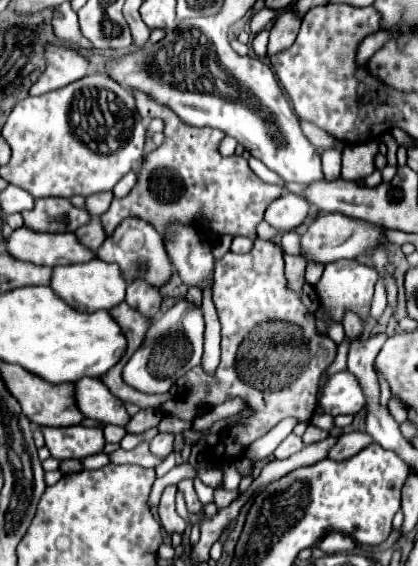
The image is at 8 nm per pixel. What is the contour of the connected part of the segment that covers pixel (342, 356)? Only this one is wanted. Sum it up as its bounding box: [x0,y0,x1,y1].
[329,342,349,376]

